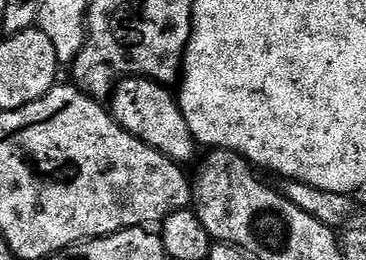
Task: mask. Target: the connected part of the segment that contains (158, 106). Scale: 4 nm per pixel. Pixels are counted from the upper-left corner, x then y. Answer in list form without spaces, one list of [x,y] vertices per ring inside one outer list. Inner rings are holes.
[[[126,77],[116,82],[110,98],[112,118],[130,135],[142,143],[154,147],[166,159],[177,165],[187,166],[187,161],[197,160],[198,146],[186,127],[186,119],[180,110],[180,102],[159,81],[149,81],[146,77]]]

